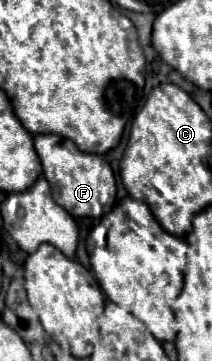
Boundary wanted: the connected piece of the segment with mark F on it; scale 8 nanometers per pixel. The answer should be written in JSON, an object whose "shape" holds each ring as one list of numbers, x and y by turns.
{"shape":[[56,134,34,136,34,148,40,156,44,176,50,182,52,196,74,218,102,218,116,202,116,180,110,164,98,154,86,154,72,144,72,140]]}

